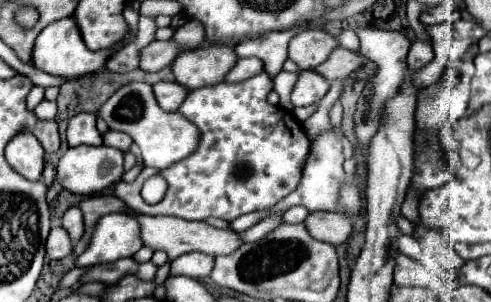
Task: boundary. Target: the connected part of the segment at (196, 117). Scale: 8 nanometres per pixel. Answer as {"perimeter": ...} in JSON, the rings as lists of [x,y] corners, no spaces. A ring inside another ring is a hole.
{"perimeter":[[[266,73],[242,83],[218,83],[190,91],[178,111],[200,129],[196,153],[162,171],[144,167],[134,183],[116,183],[114,195],[146,215],[174,215],[196,221],[208,217],[234,221],[244,213],[276,205],[296,189],[310,143],[290,111],[266,101],[270,91],[272,79]],[[152,175],[162,175],[168,183],[166,197],[156,205],[144,203],[140,195],[142,183]]]}

